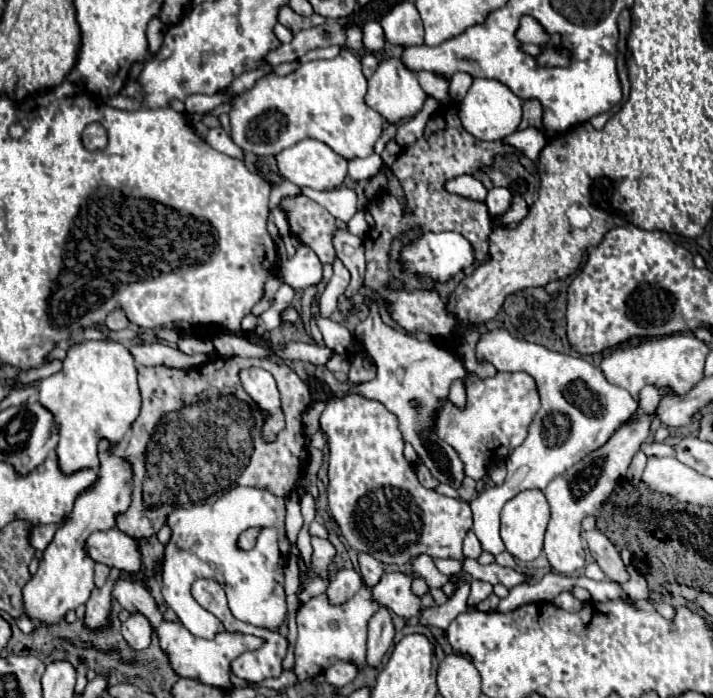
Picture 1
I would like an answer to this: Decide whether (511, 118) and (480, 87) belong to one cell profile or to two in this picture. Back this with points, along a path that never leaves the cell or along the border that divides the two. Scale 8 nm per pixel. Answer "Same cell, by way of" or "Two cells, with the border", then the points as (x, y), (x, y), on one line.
Same cell, by way of (496, 102)

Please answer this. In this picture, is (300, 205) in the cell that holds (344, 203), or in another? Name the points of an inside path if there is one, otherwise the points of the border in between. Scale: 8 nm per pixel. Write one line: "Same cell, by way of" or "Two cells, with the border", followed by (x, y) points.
Two cells, with the border (301, 193), (307, 196), (307, 198), (310, 198), (311, 200), (317, 202), (317, 204), (323, 206), (323, 208), (326, 208), (336, 219)

